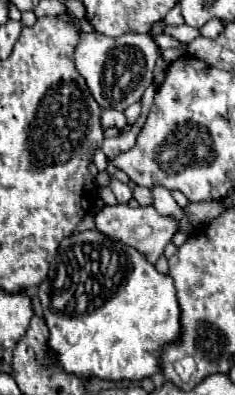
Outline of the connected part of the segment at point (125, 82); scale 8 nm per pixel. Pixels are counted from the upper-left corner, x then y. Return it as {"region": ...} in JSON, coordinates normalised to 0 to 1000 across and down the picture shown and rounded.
{"region":[[[345,86],[319,122],[319,172],[362,197],[404,258],[430,273],[532,278],[583,258],[617,223],[651,208],[651,167],[668,147],[668,116],[634,86],[523,86],[464,96],[447,86]]]}

